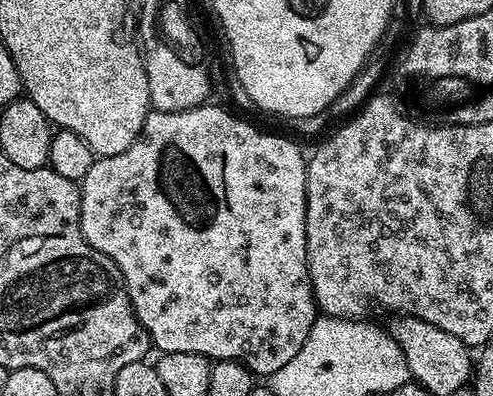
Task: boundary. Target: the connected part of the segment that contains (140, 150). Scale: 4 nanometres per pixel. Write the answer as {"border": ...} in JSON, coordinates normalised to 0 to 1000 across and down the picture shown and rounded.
{"border":[[[412,265],[357,285],[306,278],[276,356],[252,386],[193,399],[187,427],[162,455],[166,515],[162,568],[178,619],[235,659],[256,712],[260,750],[284,821],[304,846],[306,869],[329,891],[406,891],[418,907],[475,907],[493,917],[517,949],[546,952],[560,932],[576,932],[609,871],[625,861],[633,821],[649,788],[637,760],[637,732],[625,689],[625,598],[621,596],[621,407],[623,394],[588,351],[529,331],[491,301],[481,301],[450,270]]]}

